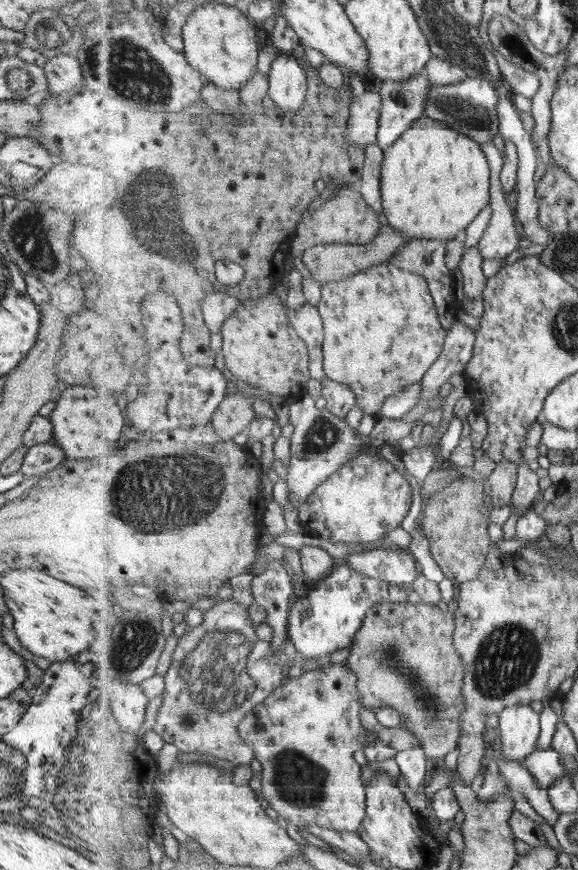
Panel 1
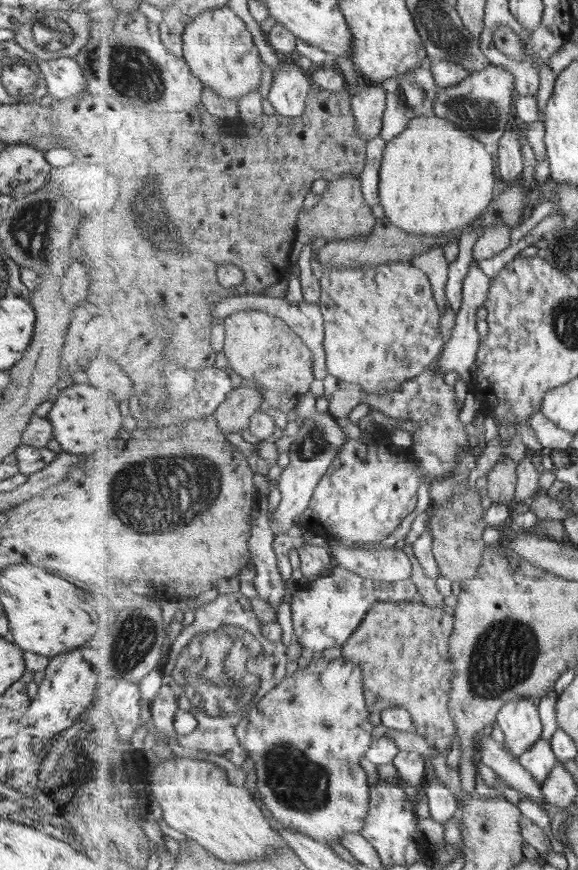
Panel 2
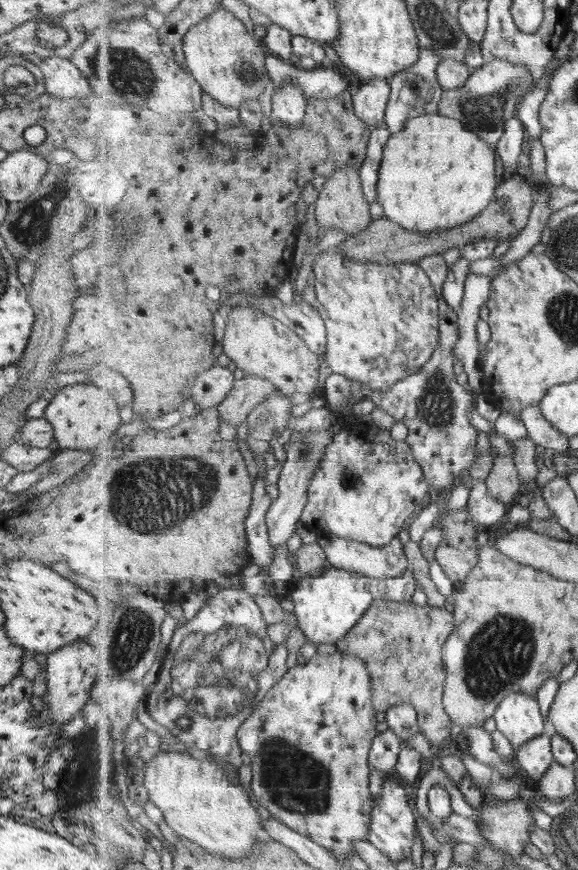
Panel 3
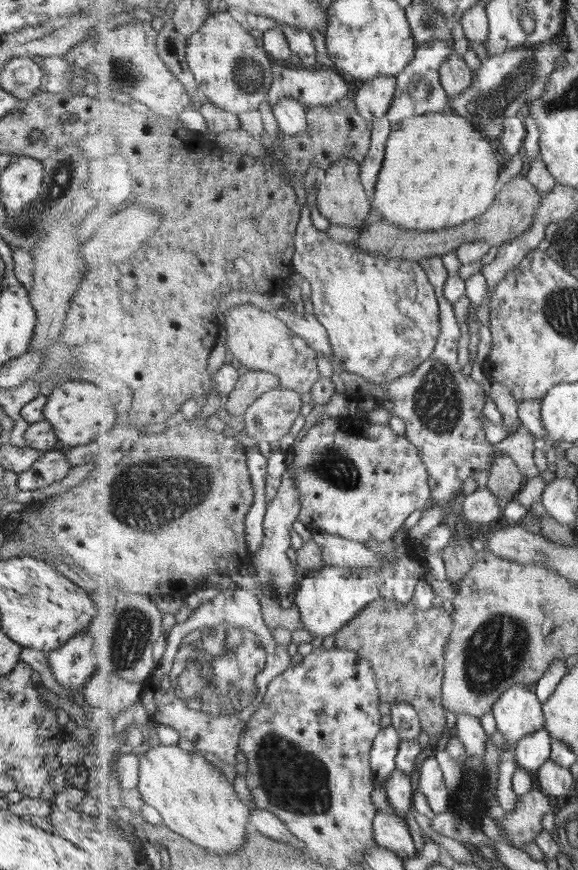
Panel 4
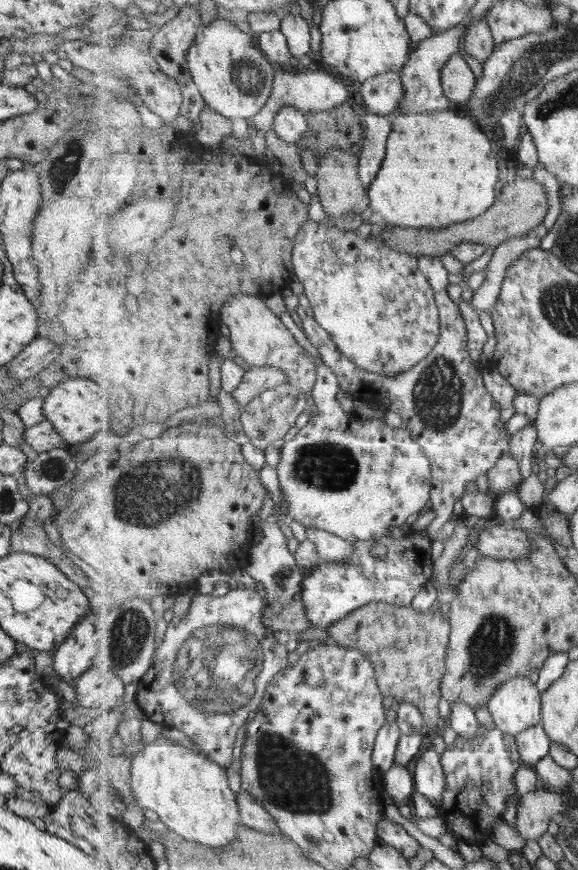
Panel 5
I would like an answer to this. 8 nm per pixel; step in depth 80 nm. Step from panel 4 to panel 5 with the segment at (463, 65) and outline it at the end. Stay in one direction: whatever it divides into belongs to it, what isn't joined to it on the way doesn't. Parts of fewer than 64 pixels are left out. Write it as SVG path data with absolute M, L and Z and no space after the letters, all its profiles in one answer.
M459 53L450 56L449 62L442 68L442 85L447 98L454 105L467 104L473 97L477 83L467 60Z

